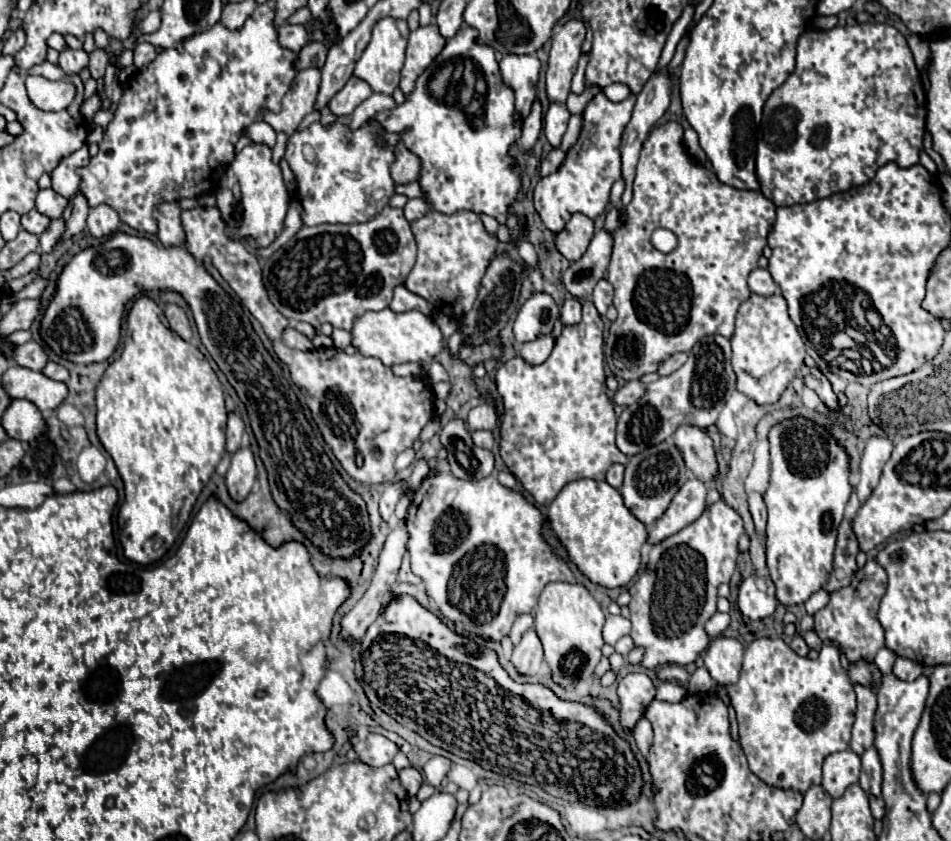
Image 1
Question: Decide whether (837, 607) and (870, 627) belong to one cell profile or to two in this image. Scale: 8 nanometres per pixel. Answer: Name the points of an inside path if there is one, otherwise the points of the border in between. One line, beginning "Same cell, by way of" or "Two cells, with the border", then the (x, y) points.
Same cell, by way of (868, 622)

